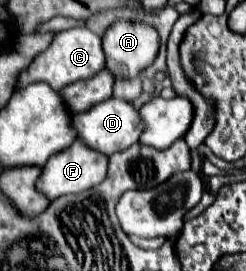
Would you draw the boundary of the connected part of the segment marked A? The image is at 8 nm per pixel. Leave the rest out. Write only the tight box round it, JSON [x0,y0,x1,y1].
[102,22,158,78]

